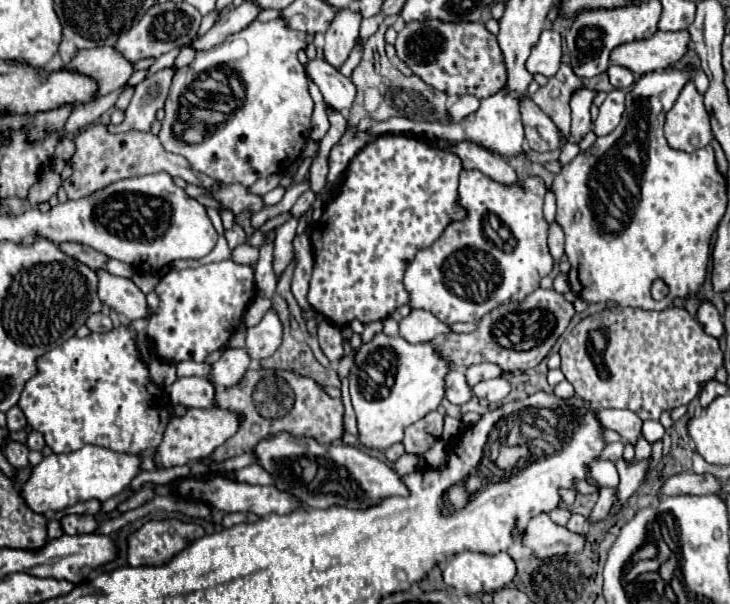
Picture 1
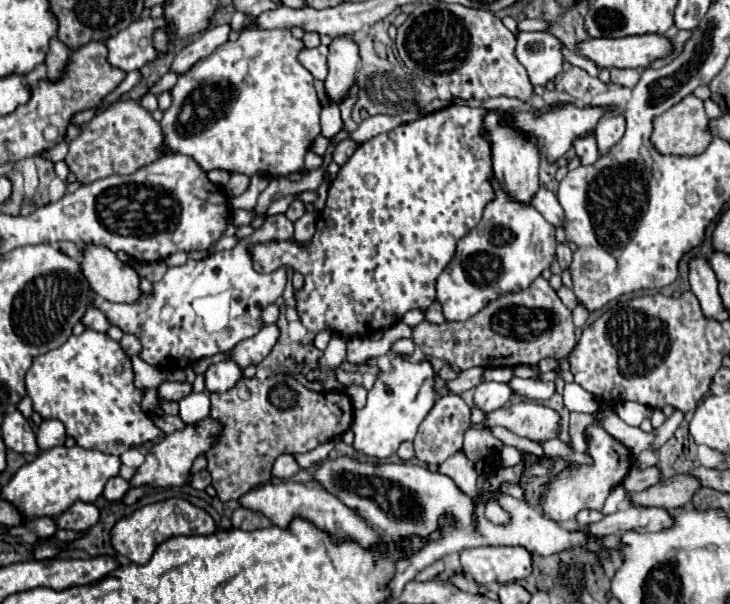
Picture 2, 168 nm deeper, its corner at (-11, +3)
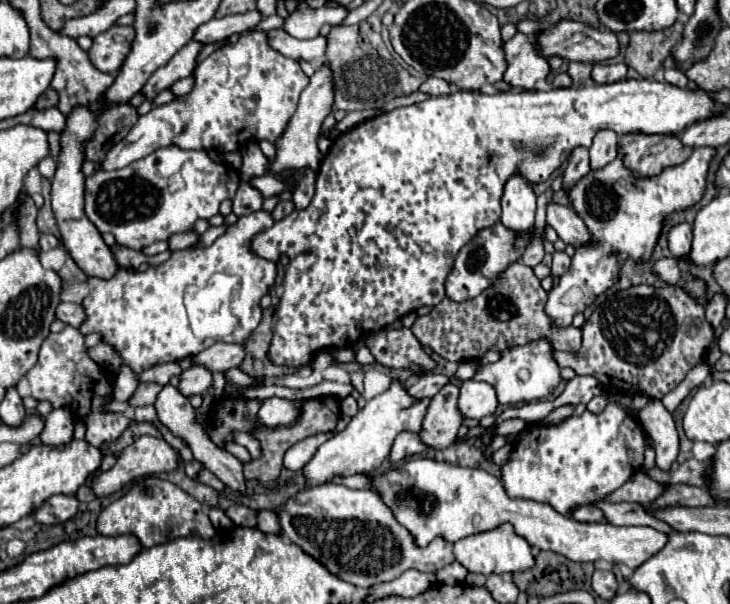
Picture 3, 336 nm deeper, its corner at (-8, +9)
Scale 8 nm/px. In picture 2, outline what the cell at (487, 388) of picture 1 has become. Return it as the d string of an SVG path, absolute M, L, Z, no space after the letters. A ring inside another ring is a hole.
M480 383L474 389L474 403L484 413L504 407L510 397L512 397L512 389L508 389L506 383Z

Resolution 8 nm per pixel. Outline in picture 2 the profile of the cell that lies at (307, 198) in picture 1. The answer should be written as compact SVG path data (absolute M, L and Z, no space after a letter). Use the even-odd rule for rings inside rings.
M294 199L292 201L292 205L288 207L288 213L286 213L286 217L294 223L294 221L298 221L302 215L306 213L306 205L304 205L304 201L300 201L300 199Z

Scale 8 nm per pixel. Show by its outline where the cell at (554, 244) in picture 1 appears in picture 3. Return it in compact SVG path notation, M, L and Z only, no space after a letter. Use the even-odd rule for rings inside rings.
M557 253L553 255L553 265L551 265L551 277L561 277L571 265L571 259L567 257L567 253Z

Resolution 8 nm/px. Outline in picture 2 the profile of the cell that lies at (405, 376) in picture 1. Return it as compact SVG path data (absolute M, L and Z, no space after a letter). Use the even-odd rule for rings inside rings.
M394 355L392 369L378 373L374 387L368 391L368 401L364 409L358 409L354 413L354 423L352 423L354 449L366 453L368 457L386 459L404 441L414 439L418 425L436 403L434 379L436 371L428 359L412 361L410 357Z

